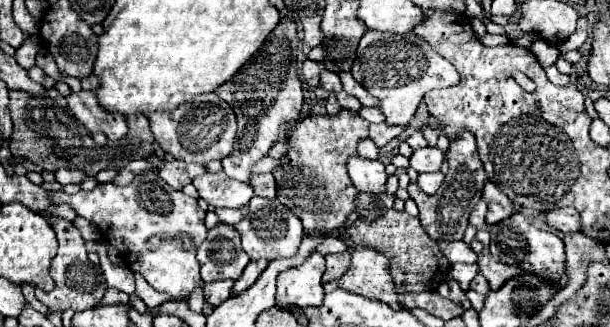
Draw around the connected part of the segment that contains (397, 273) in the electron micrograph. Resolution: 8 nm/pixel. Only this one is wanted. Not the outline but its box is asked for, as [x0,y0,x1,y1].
[349,208,449,294]

